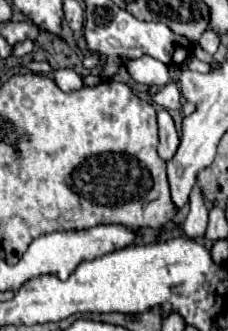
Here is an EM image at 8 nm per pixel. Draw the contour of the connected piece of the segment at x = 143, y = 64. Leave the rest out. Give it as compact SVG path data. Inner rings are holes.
M122 57L122 65L130 73L130 77L140 85L152 85L152 87L164 87L170 81L168 67L162 61L156 61L154 57L138 57L138 59L126 59Z

